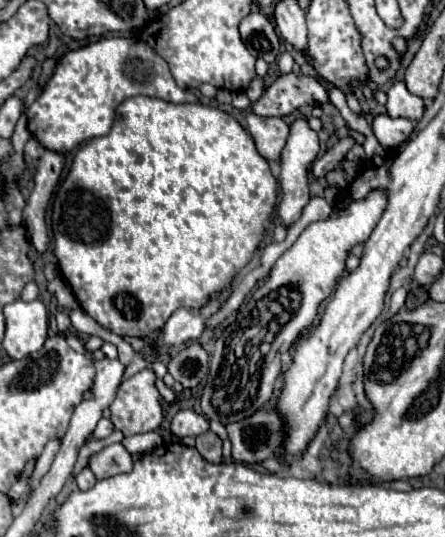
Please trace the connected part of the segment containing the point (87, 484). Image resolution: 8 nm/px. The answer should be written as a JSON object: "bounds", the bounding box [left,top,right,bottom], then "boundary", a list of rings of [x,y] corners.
{"bounds":[75,467,97,491],"boundary":[[[85,467],[75,477],[75,481],[76,481],[78,488],[82,491],[86,491],[86,490],[92,488],[97,482],[94,474],[88,467]]]}

